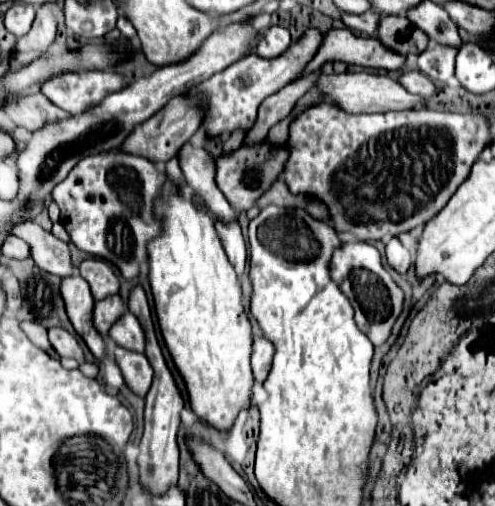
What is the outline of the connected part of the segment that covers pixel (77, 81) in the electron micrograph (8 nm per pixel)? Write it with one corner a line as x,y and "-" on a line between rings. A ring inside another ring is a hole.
85,71
85,73
65,73
51,81
47,81
41,89
41,93
55,103
57,107
65,109
71,115
85,113
85,109
93,109
93,105
99,105
109,93
121,91
125,87
125,77
117,71

